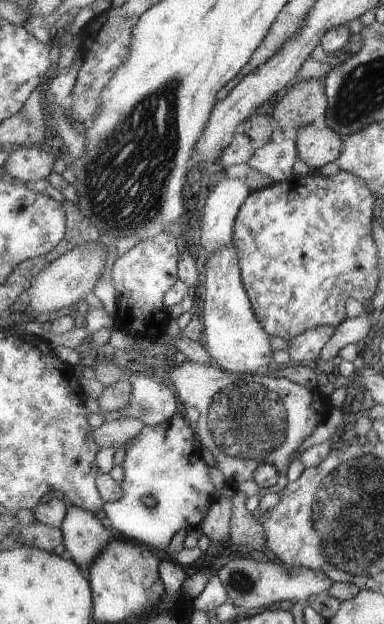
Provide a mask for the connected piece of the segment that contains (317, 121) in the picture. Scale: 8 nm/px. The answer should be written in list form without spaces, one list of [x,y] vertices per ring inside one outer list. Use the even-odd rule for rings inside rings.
[[[302,81],[286,92],[280,91],[278,99],[279,101],[274,106],[273,118],[282,132],[300,130],[308,125],[322,129],[328,127],[325,120],[329,100],[324,82]]]

